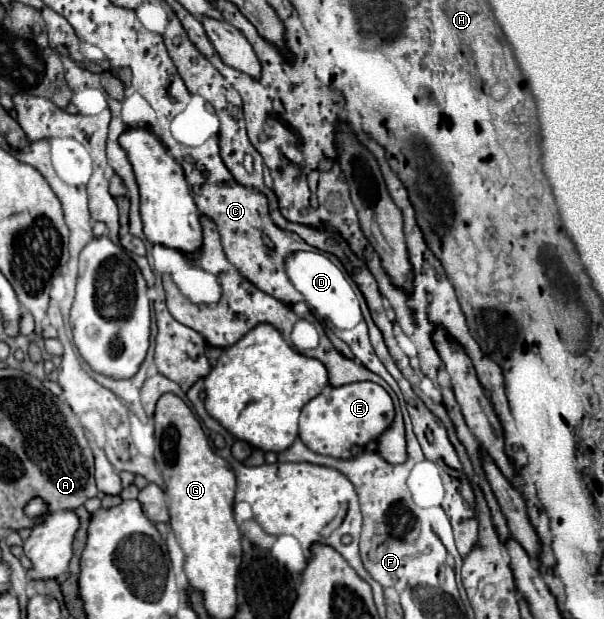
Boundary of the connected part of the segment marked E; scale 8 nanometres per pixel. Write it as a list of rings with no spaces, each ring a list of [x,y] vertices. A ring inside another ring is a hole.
[[[358,381],[342,387],[328,385],[308,401],[300,413],[300,439],[314,453],[328,457],[354,457],[358,449],[376,441],[394,421],[394,403],[384,387],[372,381]]]

